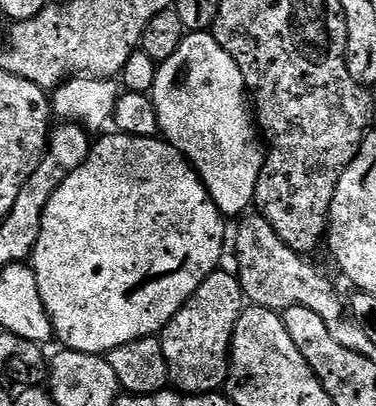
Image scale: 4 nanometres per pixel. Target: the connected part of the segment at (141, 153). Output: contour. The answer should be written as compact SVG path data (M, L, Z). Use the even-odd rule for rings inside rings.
M113 131L110 137L94 144L89 151L89 158L80 165L57 188L47 203L39 239L31 254L31 268L39 283L39 295L43 299L43 307L53 324L56 340L62 341L66 350L75 352L108 355L113 350L130 345L133 341L141 341L144 337L160 334L184 305L193 298L193 292L205 282L218 268L221 252L225 249L226 218L217 210L201 176L179 150L168 141L157 137L133 137L120 131Z

